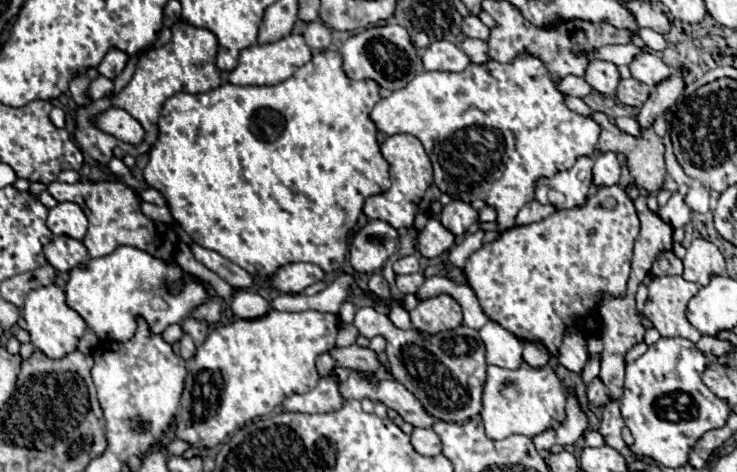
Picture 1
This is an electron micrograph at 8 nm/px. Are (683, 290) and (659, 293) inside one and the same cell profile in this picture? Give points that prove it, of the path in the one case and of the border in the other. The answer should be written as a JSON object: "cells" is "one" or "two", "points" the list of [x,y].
{"cells":"one","points":[[671,292]]}

